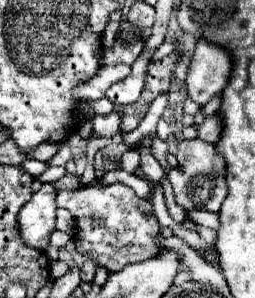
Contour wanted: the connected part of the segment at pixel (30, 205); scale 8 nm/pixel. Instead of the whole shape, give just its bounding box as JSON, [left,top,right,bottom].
[18,183,56,249]

